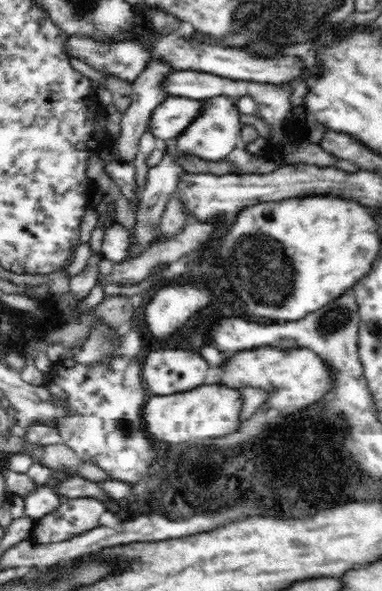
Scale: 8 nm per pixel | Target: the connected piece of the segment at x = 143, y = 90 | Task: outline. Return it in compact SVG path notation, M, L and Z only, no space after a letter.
M154 58L141 74L139 78L132 82L132 94L131 94L131 106L127 108L127 112L123 114L121 120L122 135L119 142L115 142L115 147L119 151L119 155L123 157L123 162L129 162L133 160L135 154L137 154L137 144L143 132L149 128L149 120L151 120L151 114L155 112L155 108L159 108L171 96L172 94L167 91L165 82L167 78L176 72L175 67L171 63L167 63L165 59Z

